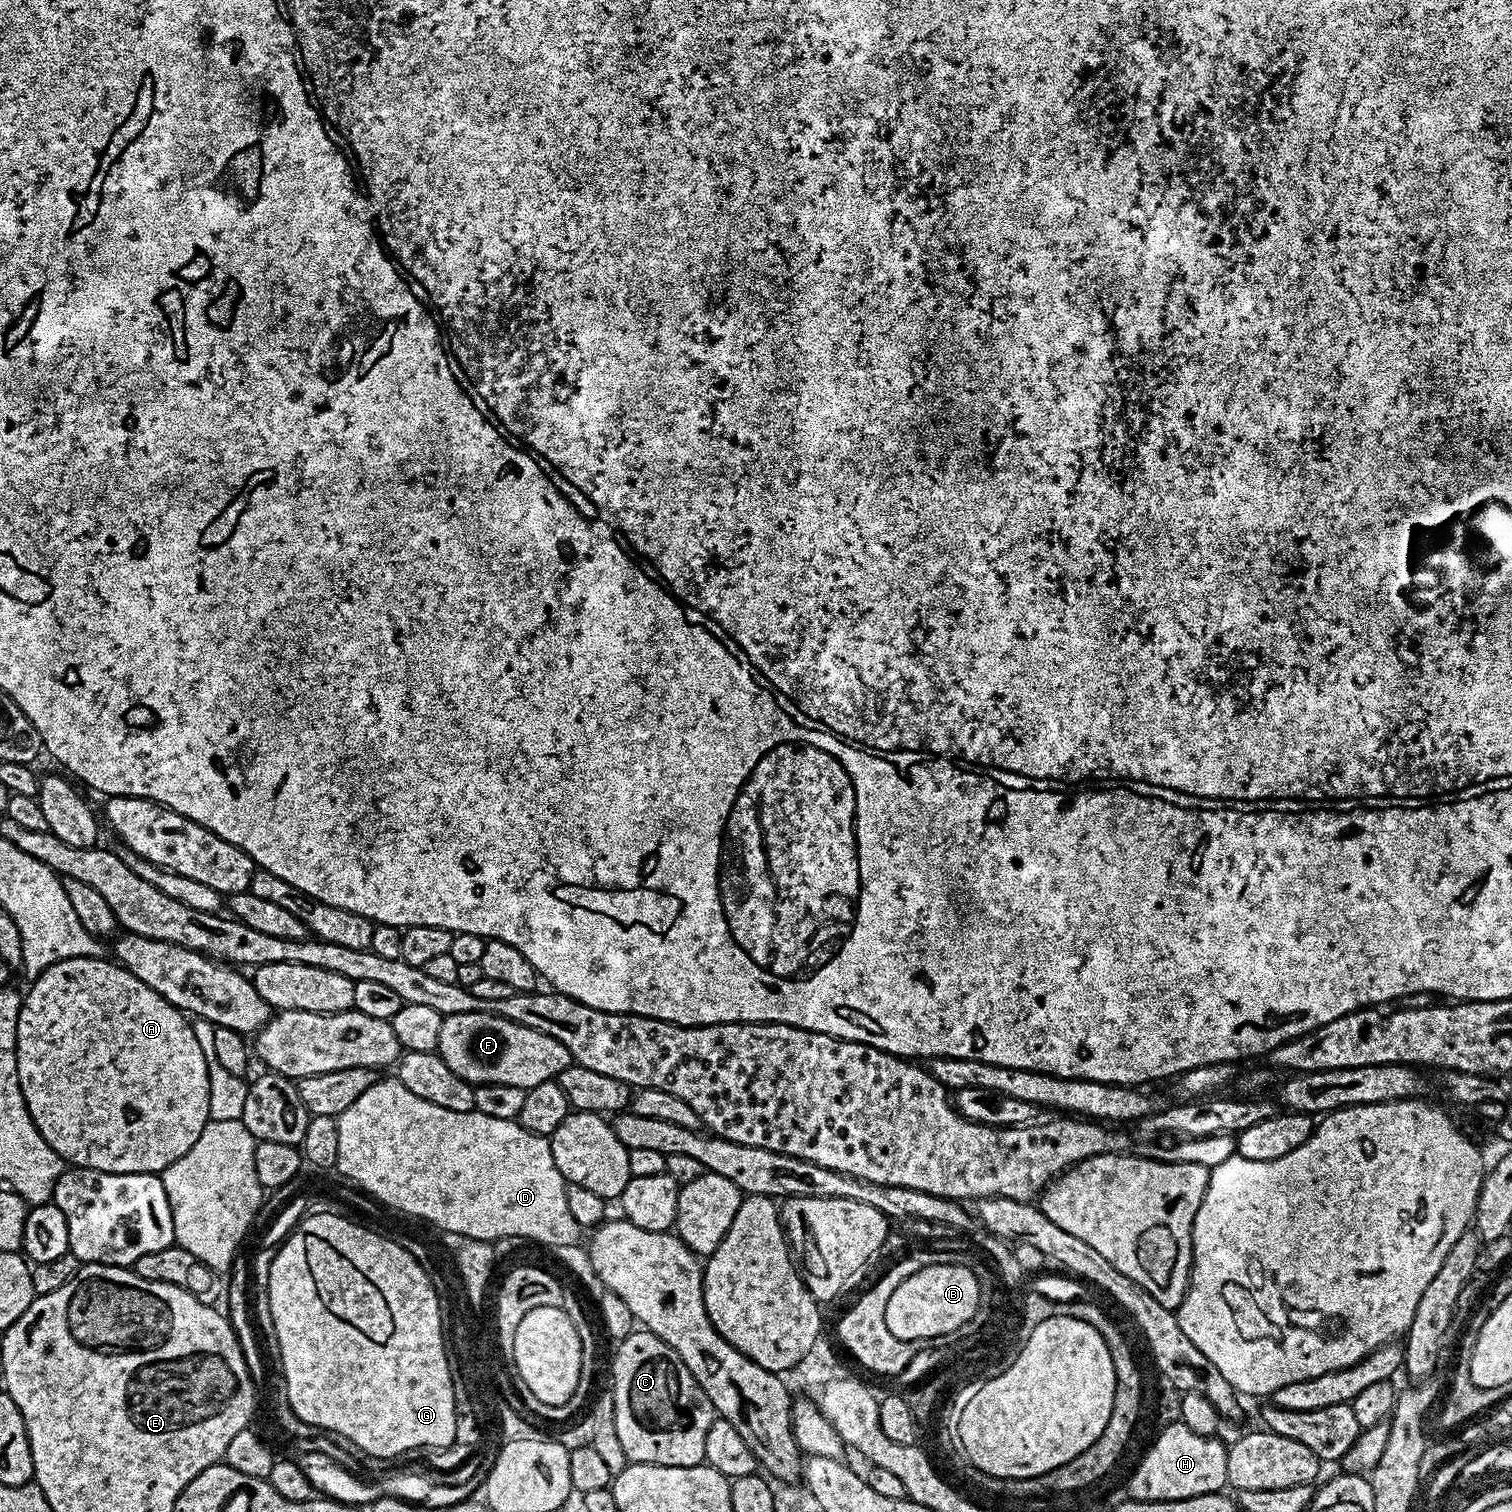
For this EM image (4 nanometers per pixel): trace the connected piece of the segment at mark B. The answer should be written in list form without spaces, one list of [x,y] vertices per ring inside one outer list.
[[[926,1266],[918,1270],[918,1274],[906,1278],[906,1282],[890,1294],[884,1321],[886,1326],[890,1326],[890,1334],[894,1334],[894,1338],[932,1342],[970,1322],[981,1299],[978,1278],[966,1266]]]

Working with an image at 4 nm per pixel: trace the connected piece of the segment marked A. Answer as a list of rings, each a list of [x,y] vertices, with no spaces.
[[[83,956],[82,958],[66,958],[62,962],[54,962],[39,976],[31,981],[32,989],[22,996],[18,1026],[16,1027],[16,1065],[18,1066],[18,1082],[22,1090],[22,1098],[26,1102],[26,1110],[30,1110],[30,1118],[34,1126],[38,1126],[38,1134],[50,1142],[56,1151],[69,1165],[77,1168],[93,1168],[110,1174],[142,1174],[143,1172],[164,1173],[194,1142],[198,1142],[198,1134],[210,1123],[210,1078],[206,1054],[202,1054],[202,1046],[198,1038],[194,1038],[192,1020],[185,1013],[179,1012],[173,1004],[166,1002],[158,990],[150,990],[146,982],[134,978],[125,968],[108,958]]]

